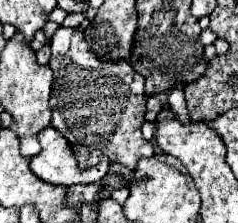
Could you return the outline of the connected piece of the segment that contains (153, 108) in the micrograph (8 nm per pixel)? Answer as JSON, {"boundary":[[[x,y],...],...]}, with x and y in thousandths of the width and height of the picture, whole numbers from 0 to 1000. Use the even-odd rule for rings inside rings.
{"boundary":[[[647,426],[647,435],[622,444],[613,480],[622,480],[622,498],[613,498],[613,543],[639,543],[639,552],[647,552],[655,525],[664,525],[664,507],[672,507],[681,480],[689,480],[689,453],[681,453],[672,426]]]}

